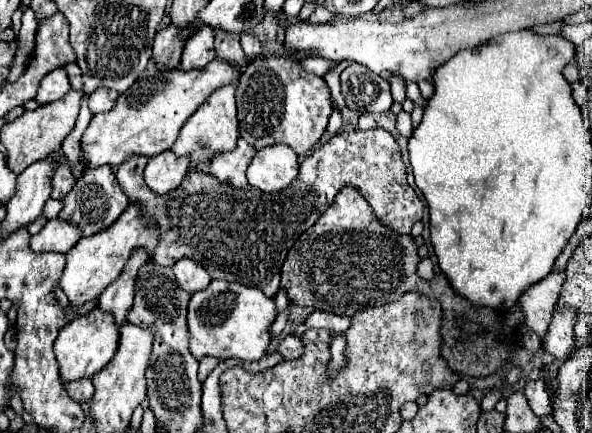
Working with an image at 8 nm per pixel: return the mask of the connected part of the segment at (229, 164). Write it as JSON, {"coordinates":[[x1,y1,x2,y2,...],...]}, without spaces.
{"coordinates":[[243,138,237,140,237,148,231,152,215,154,209,162,209,174,215,176,223,184,231,184,235,188,247,188,245,170,255,154,255,148,247,144]]}

